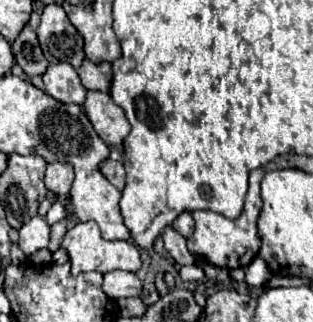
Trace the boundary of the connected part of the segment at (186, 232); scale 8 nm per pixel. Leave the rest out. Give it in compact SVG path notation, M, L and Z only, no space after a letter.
M184 212L184 214L180 214L180 216L174 220L172 228L174 228L180 236L188 238L188 236L192 234L192 230L194 230L194 220L192 220L192 216L190 216L188 212Z

